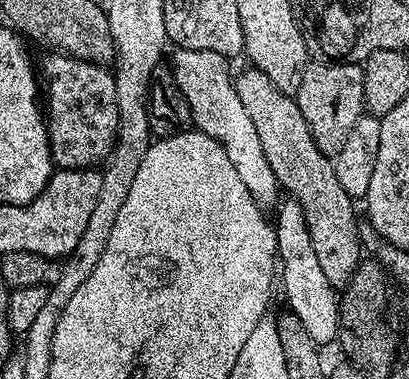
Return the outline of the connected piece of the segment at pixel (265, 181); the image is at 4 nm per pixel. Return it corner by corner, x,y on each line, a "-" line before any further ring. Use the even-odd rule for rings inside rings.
178,48
175,51
172,75
174,85
182,91
188,106
192,110
193,127
197,131
208,134
228,154
228,162
236,166
236,174
240,174
240,182
252,194
252,198
263,210
270,210
279,203
280,185
268,158
264,154
264,145
256,134
256,125
251,115
244,108
240,94
236,94
234,76
228,65
227,57
216,54
212,50
192,50

